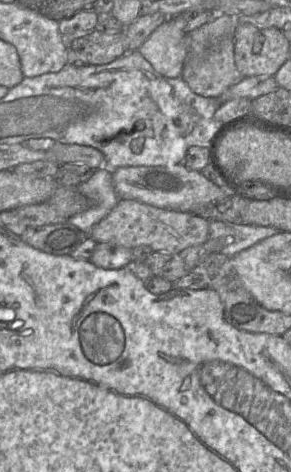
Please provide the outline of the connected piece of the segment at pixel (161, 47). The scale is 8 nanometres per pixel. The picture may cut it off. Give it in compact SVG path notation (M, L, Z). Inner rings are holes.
M180 16L161 24L138 49L155 71L168 78L182 75L188 57L187 33Z

